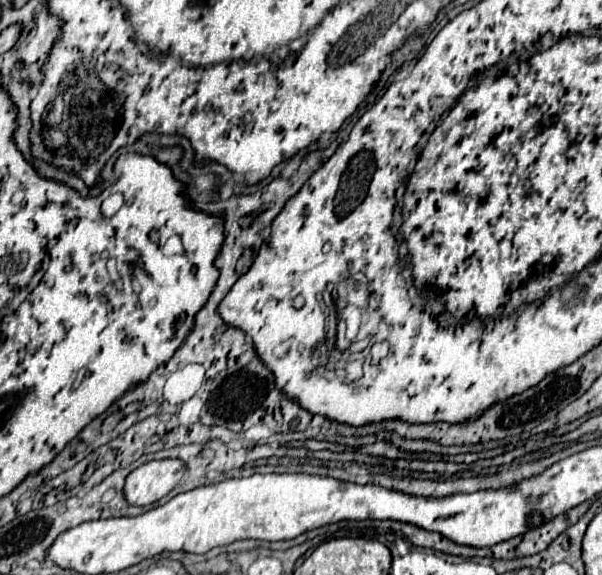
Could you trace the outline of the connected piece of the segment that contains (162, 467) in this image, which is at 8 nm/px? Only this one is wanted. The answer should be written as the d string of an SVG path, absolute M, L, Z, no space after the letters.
M153 460L135 468L125 480L125 500L133 506L149 506L167 496L183 478L185 464L181 460Z

